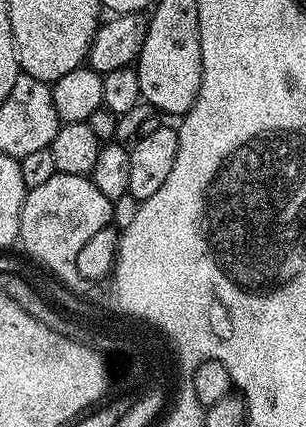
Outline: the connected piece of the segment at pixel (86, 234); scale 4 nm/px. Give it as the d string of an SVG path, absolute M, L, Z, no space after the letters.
M60 175L48 177L44 185L36 185L26 192L26 200L22 203L22 223L18 227L21 246L26 246L26 251L38 263L47 267L49 274L55 280L61 281L71 289L78 289L83 286L80 273L76 273L76 256L84 244L94 236L95 233L107 230L111 226L110 218L114 215L115 204L100 193L90 177L84 175Z

